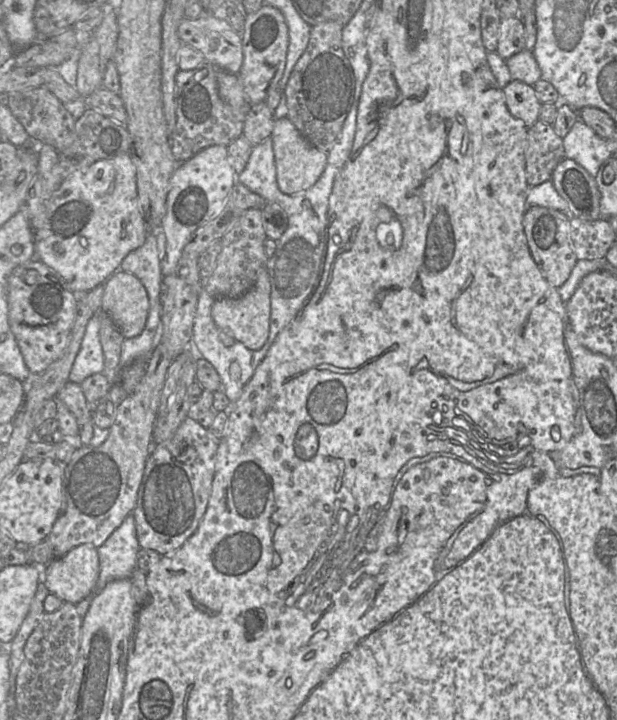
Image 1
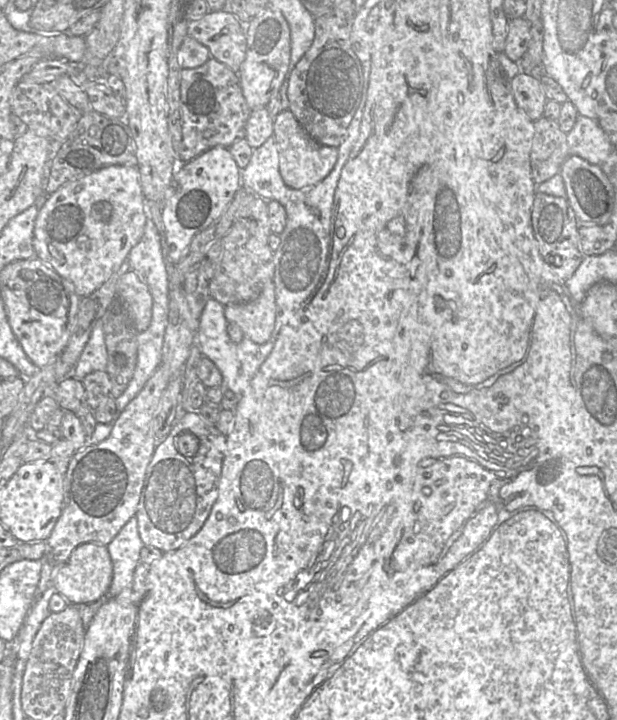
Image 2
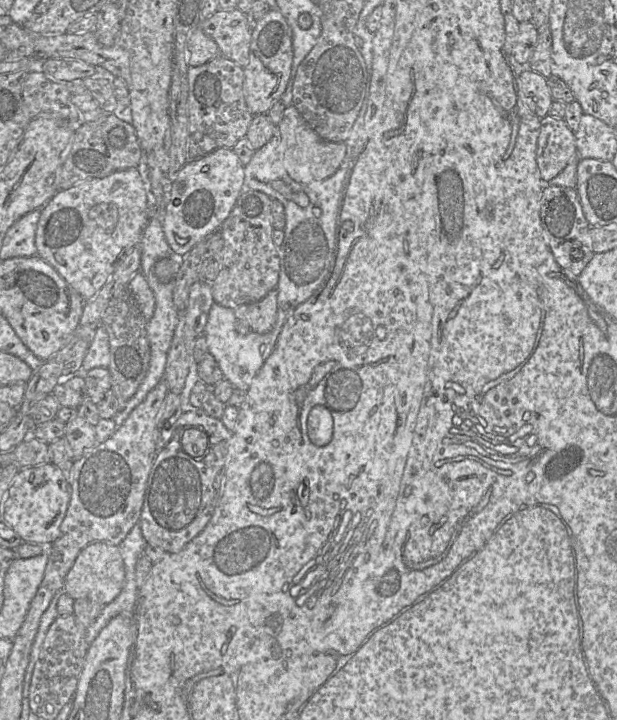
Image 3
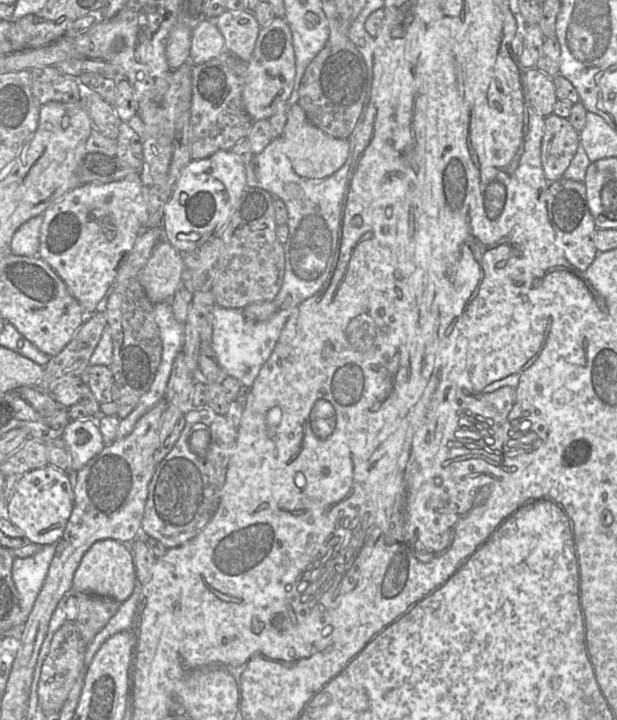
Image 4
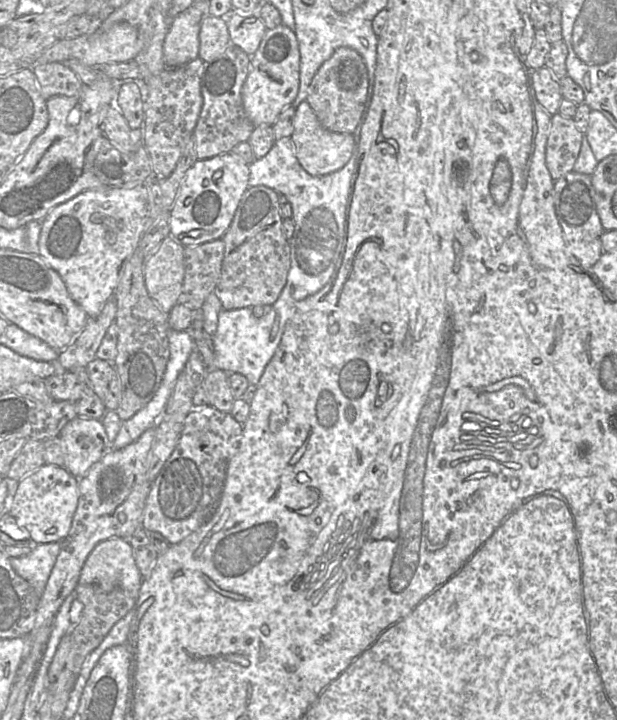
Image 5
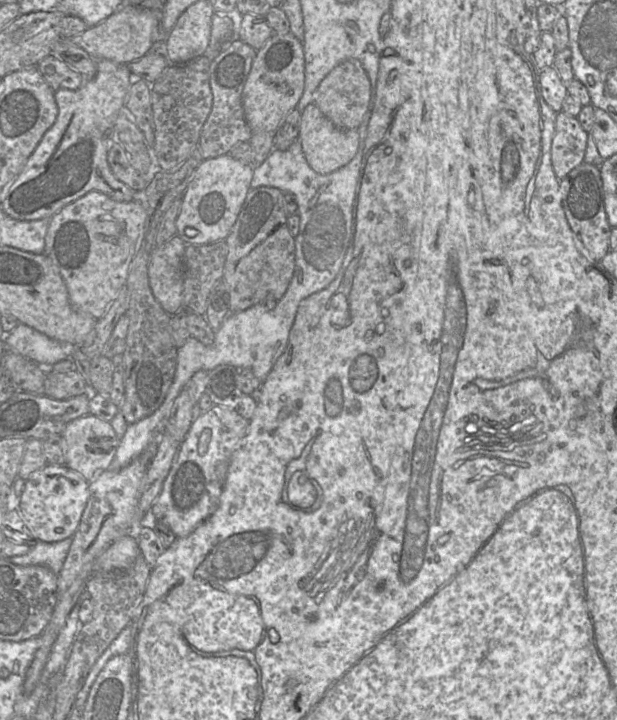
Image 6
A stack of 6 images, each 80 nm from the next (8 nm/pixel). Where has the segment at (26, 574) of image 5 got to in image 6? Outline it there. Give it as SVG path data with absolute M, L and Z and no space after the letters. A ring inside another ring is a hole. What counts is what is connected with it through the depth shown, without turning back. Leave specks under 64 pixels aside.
M67 538L58 542L37 541L28 553L9 557L9 561L19 566L47 566L54 573L58 574L63 566L71 543L72 538Z

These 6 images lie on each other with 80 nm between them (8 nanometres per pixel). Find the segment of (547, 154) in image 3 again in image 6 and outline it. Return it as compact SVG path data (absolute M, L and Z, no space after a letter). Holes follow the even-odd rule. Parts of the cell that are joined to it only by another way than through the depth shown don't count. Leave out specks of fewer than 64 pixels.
M558 112L555 119L555 133L551 143L551 163L560 180L582 164L587 147L587 133L576 117Z

